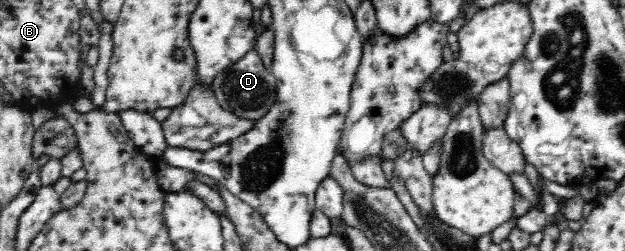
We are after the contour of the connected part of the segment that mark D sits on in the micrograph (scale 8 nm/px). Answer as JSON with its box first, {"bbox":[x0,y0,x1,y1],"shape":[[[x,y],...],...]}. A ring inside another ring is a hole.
{"bbox":[210,50,276,120],"shape":[[[256,50],[248,52],[240,61],[230,68],[219,72],[212,78],[210,88],[214,91],[218,104],[240,118],[257,120],[268,112],[276,100],[276,79],[270,69],[264,66],[260,54]]]}

